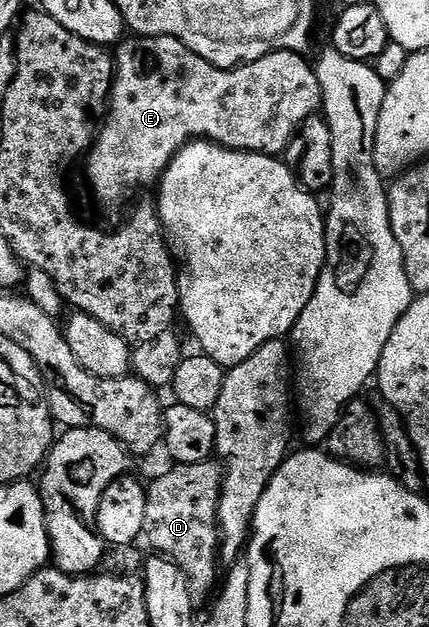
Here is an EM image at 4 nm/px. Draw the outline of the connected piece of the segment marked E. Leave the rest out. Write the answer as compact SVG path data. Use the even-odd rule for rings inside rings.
M162 34L156 38L146 36L128 37L118 43L113 57L115 60L115 81L111 83L109 109L106 118L101 123L101 129L85 158L85 163L87 162L87 178L91 181L91 186L95 189L96 196L107 206L117 205L126 194L133 193L138 186L152 185L151 187L154 187L162 179L164 172L167 170L167 165L174 160L177 151L192 140L215 142L218 146L223 146L227 150L247 150L251 154L270 154L272 156L282 155L282 150L291 141L293 143L296 141L299 128L305 119L312 117L323 104L321 84L315 75L314 65L310 61L306 62L302 53L293 50L272 50L261 60L236 66L230 70L223 70L220 66L214 66L212 62L207 62L201 56L197 56L197 52L193 52L181 40Z

